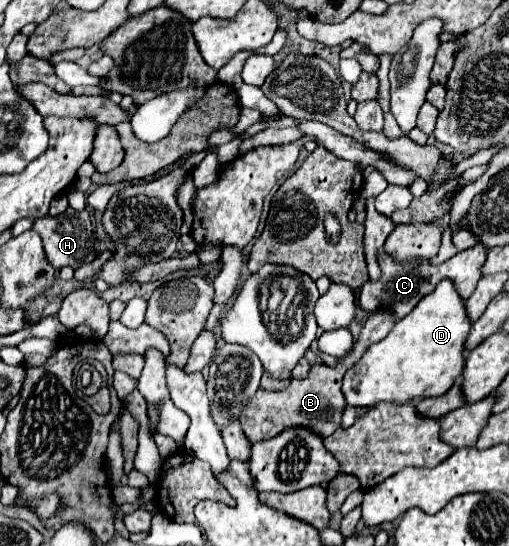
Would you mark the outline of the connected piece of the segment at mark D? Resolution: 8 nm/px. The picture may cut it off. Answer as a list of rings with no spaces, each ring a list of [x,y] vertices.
[[[442,280],[432,294],[424,296],[408,316],[394,324],[384,340],[372,344],[346,372],[342,382],[346,404],[352,408],[372,408],[378,402],[408,404],[416,398],[442,396],[454,386],[464,368],[464,340],[470,326],[456,288],[452,288],[450,280]]]

